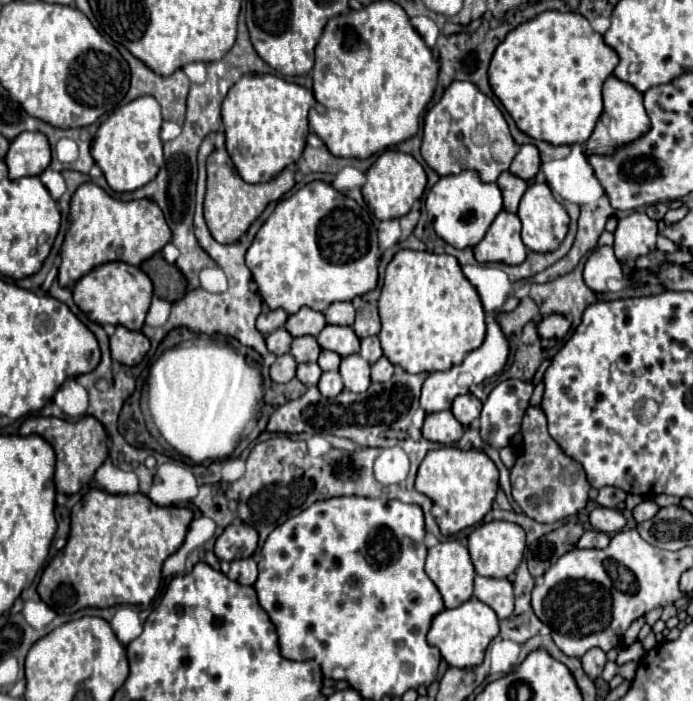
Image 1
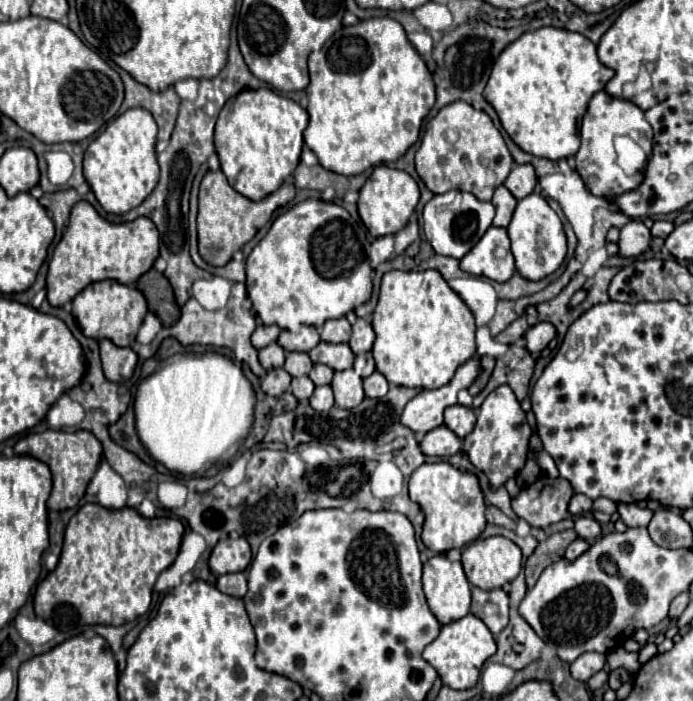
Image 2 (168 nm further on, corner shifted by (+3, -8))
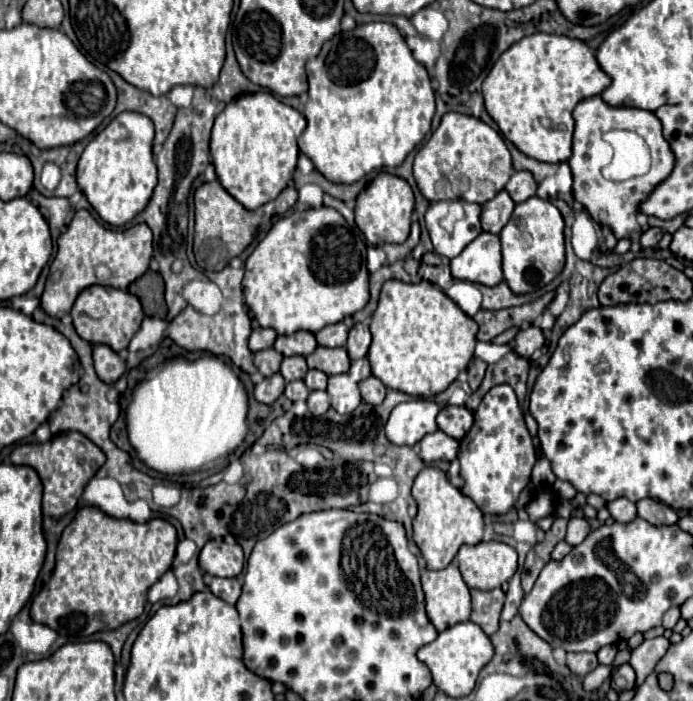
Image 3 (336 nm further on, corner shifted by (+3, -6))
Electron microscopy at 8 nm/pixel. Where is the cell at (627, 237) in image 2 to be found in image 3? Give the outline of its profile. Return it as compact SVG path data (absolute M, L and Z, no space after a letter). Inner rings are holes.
M596 95L596 97L582 99L576 105L574 121L576 121L574 145L572 145L572 157L568 159L568 165L574 175L572 189L574 189L576 201L580 201L588 209L588 213L592 215L594 221L598 221L600 225L612 227L616 239L638 241L642 235L642 229L636 221L638 205L650 195L650 191L660 181L664 181L670 175L670 171L674 167L674 155L672 155L668 141L662 137L662 125L658 121L658 117L652 111L644 111L644 109L636 109L636 107L612 107L600 95ZM610 129L636 131L648 143L648 147L652 151L652 169L646 175L630 179L630 181L622 181L622 183L604 179L602 167L608 165L610 153L608 153L608 143L602 139L602 133L606 133Z

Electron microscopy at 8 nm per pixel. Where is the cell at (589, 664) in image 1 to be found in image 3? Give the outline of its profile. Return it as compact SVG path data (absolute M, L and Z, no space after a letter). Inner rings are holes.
M568 653L566 665L574 675L584 677L598 667L598 659L596 659L596 653Z

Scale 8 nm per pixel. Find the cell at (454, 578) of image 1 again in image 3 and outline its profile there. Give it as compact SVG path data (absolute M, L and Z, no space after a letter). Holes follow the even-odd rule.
M456 561L446 569L422 569L426 613L438 631L444 631L470 617L470 589L462 579Z

